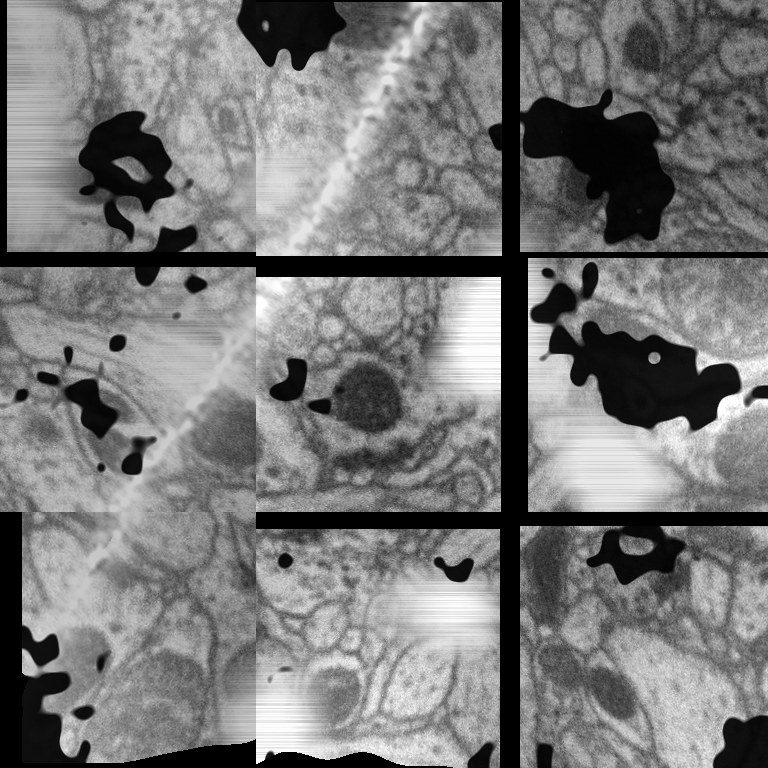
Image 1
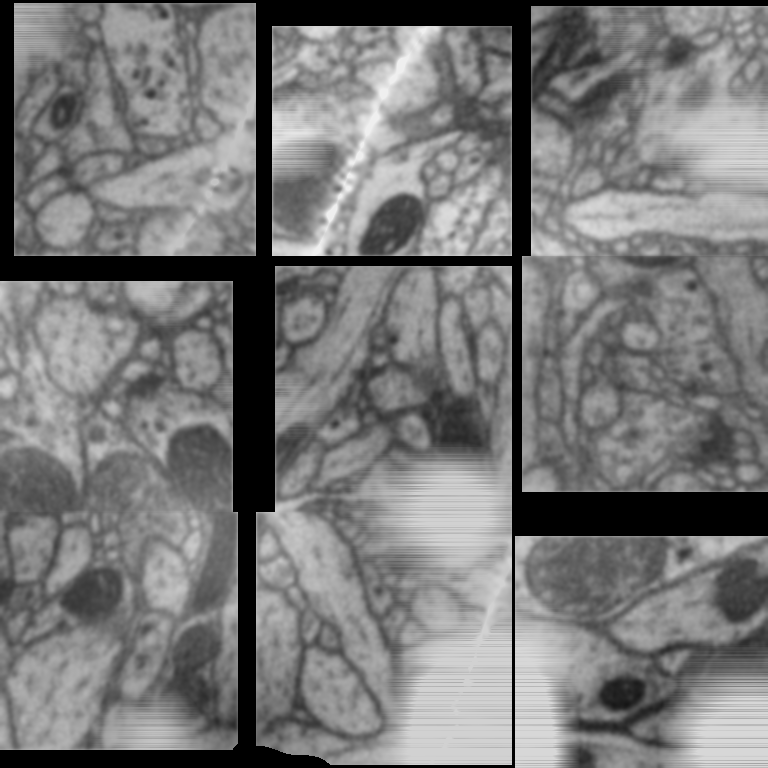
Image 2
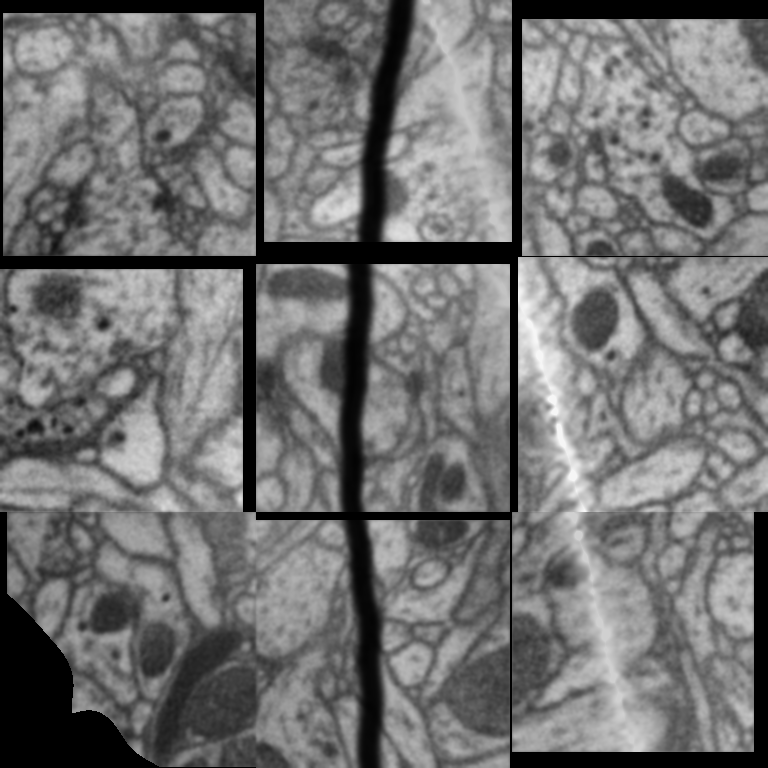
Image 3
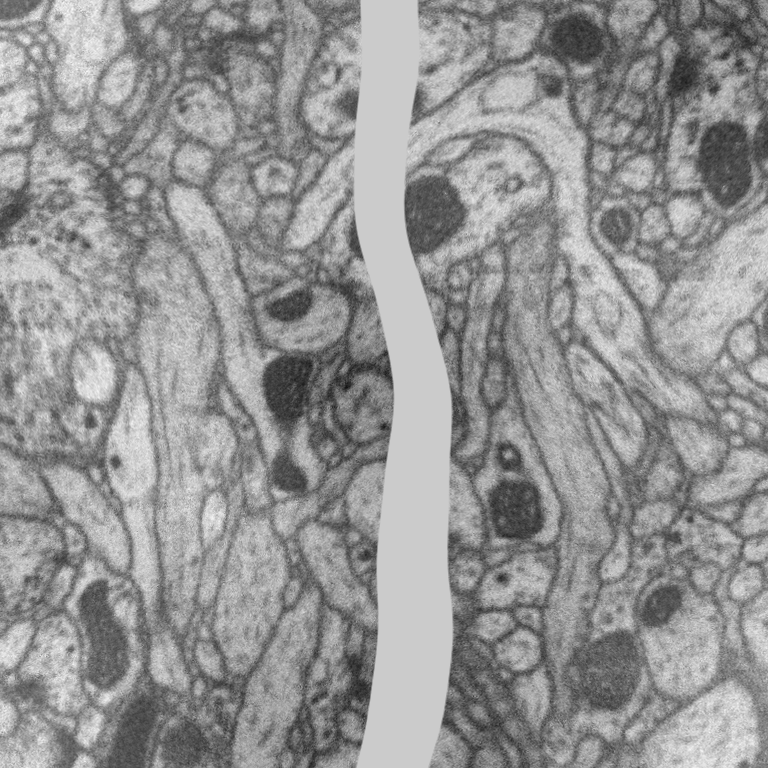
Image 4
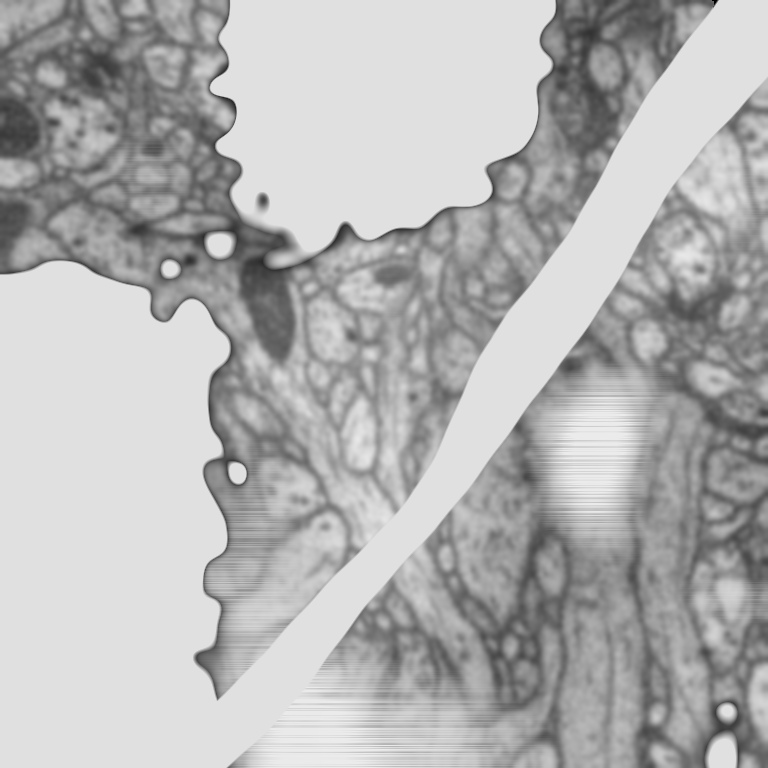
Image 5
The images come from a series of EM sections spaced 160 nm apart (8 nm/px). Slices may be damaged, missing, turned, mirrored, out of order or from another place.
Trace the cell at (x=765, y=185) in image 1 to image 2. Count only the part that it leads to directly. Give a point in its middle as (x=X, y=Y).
(x=296, y=479)

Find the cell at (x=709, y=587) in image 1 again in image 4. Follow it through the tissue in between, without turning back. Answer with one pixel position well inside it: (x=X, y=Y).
(x=7, y=651)

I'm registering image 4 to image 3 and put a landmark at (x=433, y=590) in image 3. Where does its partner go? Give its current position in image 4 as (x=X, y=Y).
(x=527, y=576)

